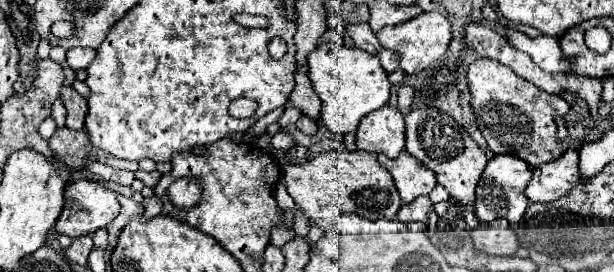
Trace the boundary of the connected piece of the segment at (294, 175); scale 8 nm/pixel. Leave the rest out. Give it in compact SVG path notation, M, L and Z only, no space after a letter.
M322 152L304 164L284 164L282 180L288 188L288 194L294 198L294 204L312 224L318 224L322 230L328 228L336 216L346 212L354 212L372 220L394 220L402 206L396 186L392 184L392 176L388 176L388 170L372 152Z

